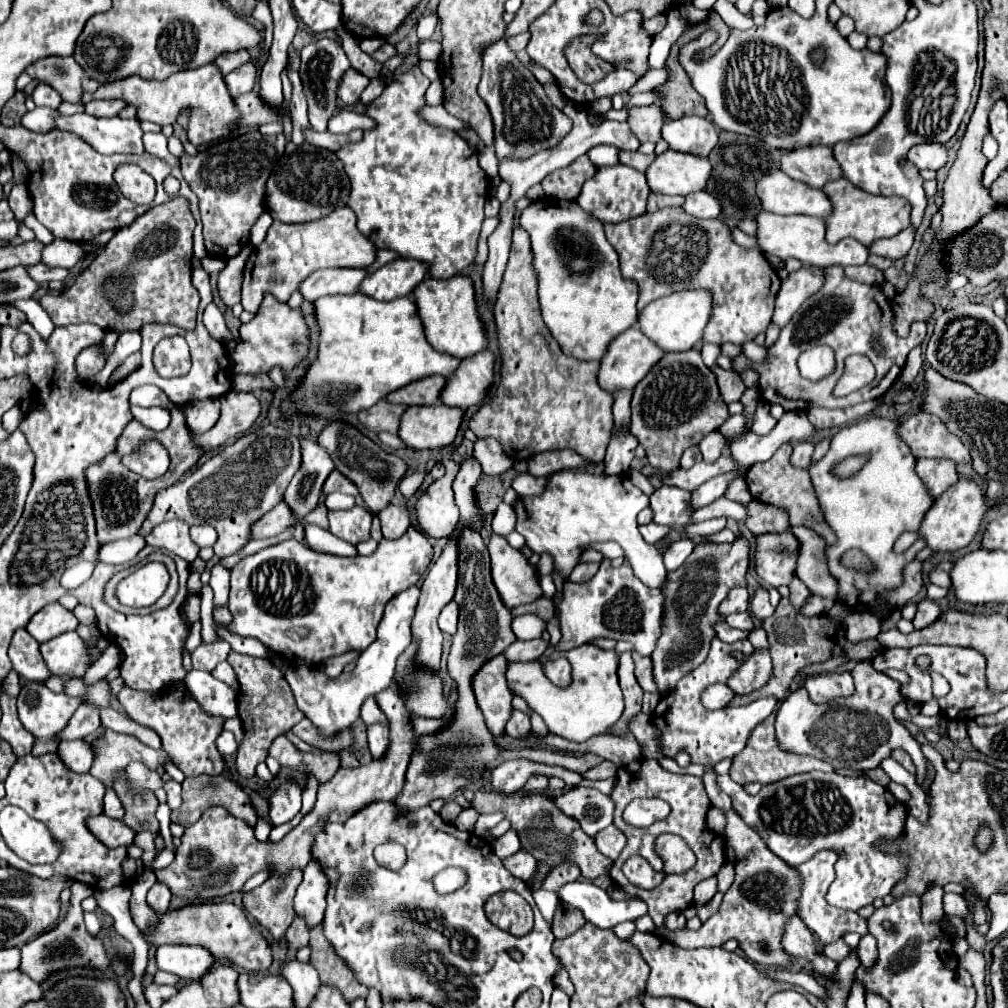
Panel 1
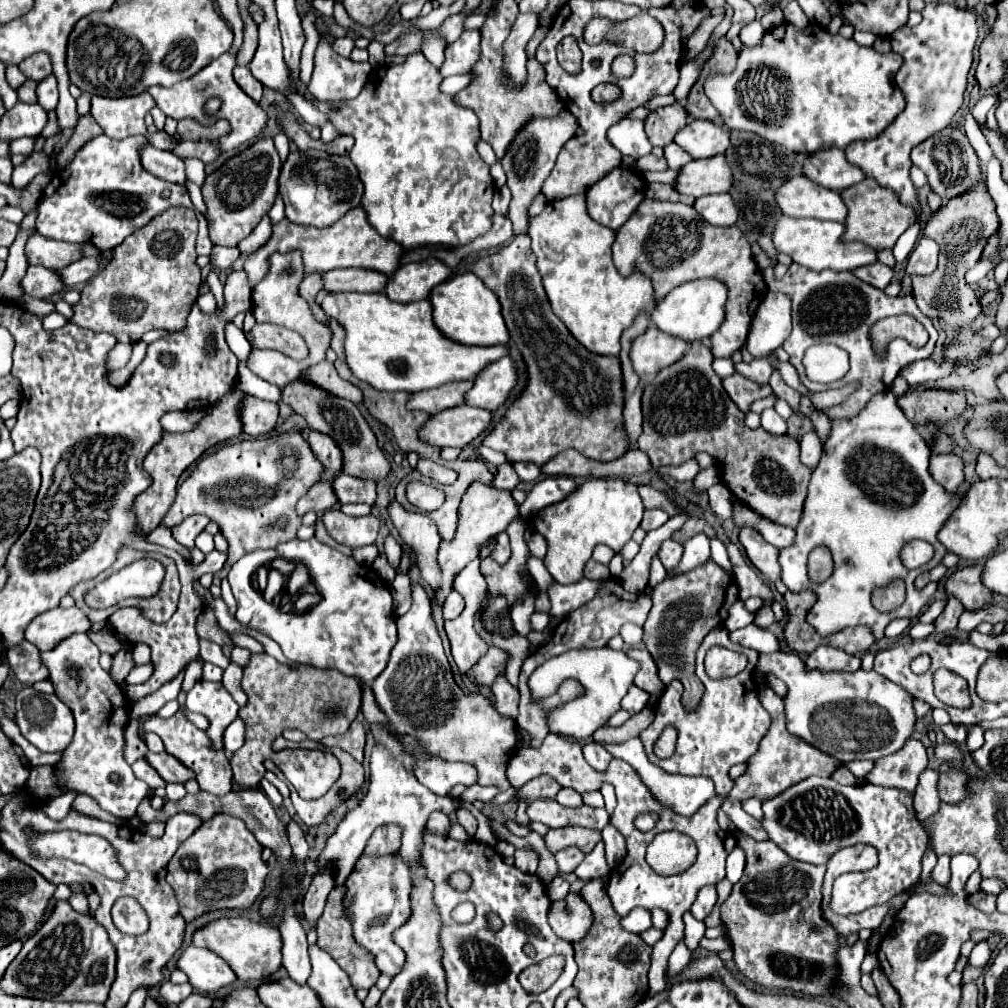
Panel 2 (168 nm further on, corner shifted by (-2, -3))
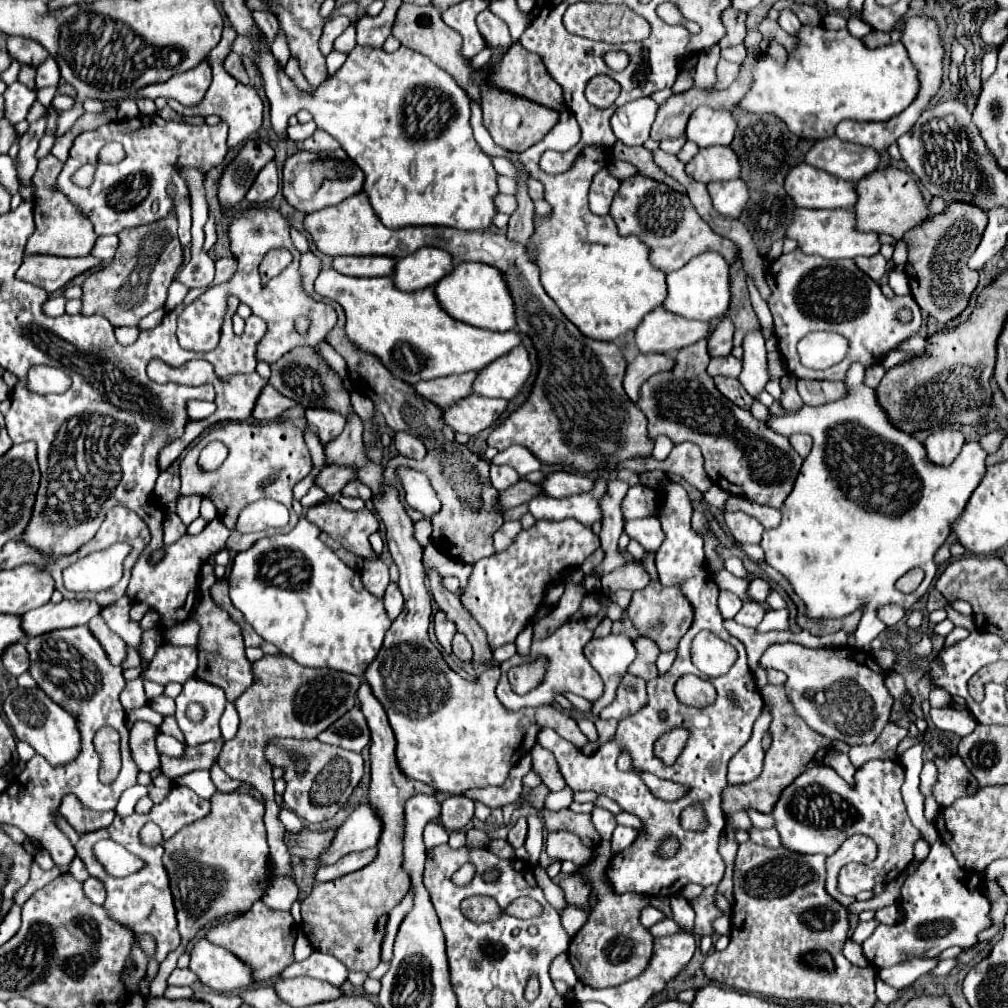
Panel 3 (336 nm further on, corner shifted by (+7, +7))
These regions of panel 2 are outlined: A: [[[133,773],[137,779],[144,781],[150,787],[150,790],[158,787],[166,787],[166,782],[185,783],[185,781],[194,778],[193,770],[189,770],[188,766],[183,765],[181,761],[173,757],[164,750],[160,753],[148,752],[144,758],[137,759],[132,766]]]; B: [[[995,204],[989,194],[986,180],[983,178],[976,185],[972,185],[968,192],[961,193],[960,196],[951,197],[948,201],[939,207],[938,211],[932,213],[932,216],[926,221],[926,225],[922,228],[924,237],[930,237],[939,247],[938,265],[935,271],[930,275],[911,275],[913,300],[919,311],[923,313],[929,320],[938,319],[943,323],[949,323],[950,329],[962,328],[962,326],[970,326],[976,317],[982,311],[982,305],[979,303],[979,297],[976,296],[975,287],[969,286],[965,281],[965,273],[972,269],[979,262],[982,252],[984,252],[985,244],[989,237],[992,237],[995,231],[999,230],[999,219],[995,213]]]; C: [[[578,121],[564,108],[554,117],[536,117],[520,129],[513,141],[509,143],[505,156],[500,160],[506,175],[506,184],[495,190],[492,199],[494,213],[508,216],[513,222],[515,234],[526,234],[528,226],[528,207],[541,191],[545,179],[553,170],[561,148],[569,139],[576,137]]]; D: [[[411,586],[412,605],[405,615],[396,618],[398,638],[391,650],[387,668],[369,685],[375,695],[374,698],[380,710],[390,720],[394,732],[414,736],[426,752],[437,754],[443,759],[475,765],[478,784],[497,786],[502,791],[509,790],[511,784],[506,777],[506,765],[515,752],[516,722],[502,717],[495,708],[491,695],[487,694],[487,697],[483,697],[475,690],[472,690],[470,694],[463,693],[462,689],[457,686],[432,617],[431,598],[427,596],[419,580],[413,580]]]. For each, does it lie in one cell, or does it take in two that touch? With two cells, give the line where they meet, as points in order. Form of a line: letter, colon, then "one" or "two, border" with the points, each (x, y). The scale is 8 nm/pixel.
A: two, border (144, 758), (154, 770), (166, 781)
B: one
C: two, border (506, 184), (511, 194), (507, 210), (508, 215)
D: one

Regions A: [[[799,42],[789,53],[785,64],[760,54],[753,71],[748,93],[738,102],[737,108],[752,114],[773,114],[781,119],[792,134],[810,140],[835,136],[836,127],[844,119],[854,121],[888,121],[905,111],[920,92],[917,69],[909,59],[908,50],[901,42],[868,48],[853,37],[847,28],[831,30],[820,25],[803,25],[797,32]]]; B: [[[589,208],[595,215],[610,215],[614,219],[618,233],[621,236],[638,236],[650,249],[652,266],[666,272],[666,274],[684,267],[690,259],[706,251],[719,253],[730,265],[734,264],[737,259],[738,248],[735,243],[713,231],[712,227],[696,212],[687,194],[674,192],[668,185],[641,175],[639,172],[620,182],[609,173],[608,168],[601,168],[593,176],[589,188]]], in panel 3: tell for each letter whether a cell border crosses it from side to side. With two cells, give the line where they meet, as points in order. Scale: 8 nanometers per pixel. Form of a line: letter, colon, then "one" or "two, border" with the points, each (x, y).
A: one
B: two, border (621, 182), (611, 201), (609, 214)

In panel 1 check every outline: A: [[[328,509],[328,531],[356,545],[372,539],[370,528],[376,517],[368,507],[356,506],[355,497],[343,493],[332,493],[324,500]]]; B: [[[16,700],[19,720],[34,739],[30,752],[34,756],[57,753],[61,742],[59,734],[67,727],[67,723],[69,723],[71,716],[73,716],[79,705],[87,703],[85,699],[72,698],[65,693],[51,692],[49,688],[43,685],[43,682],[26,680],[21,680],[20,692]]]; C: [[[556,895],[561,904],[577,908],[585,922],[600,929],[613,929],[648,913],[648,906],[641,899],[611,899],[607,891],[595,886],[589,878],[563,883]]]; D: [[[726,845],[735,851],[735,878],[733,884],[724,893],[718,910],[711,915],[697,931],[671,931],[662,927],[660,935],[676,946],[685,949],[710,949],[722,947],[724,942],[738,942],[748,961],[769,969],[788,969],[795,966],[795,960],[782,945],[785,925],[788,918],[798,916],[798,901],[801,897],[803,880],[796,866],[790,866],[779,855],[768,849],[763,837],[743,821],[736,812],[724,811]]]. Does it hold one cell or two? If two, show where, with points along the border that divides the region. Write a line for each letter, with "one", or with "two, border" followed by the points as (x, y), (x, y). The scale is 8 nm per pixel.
A: two, border (355, 506), (348, 509), (330, 509), (328, 511)
B: one
C: one
D: one

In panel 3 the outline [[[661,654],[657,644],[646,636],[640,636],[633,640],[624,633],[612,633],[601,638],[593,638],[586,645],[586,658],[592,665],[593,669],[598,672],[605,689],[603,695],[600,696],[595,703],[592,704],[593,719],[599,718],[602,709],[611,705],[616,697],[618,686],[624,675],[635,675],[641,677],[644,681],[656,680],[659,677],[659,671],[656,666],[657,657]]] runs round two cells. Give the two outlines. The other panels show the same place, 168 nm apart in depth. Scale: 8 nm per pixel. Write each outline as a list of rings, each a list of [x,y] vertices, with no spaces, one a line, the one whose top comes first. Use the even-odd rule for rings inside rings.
[[[612,633],[601,638],[593,638],[586,645],[586,656],[593,669],[598,672],[605,689],[592,704],[593,719],[599,718],[602,709],[611,705],[616,697],[621,679],[636,660],[634,640],[624,633]]]
[[[646,636],[634,640],[636,646],[636,660],[628,668],[627,674],[641,677],[644,681],[656,680],[659,671],[656,666],[657,657],[661,654],[657,644]]]

